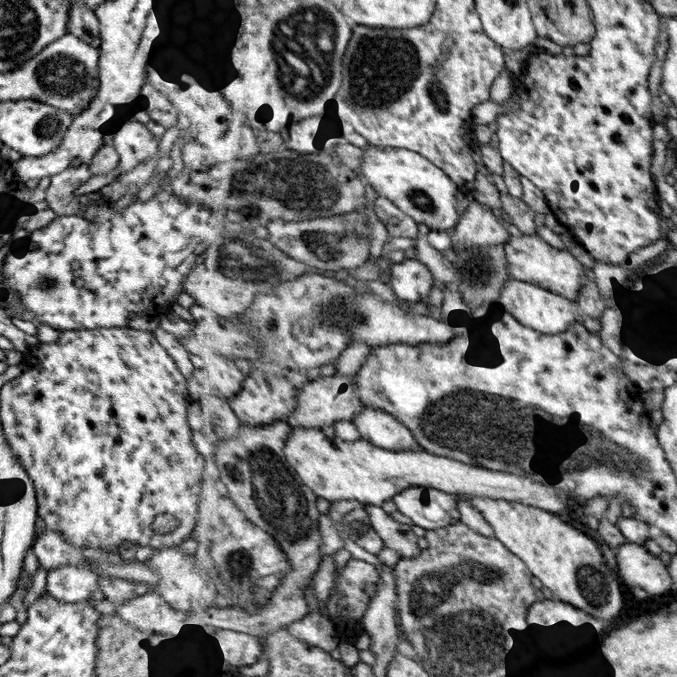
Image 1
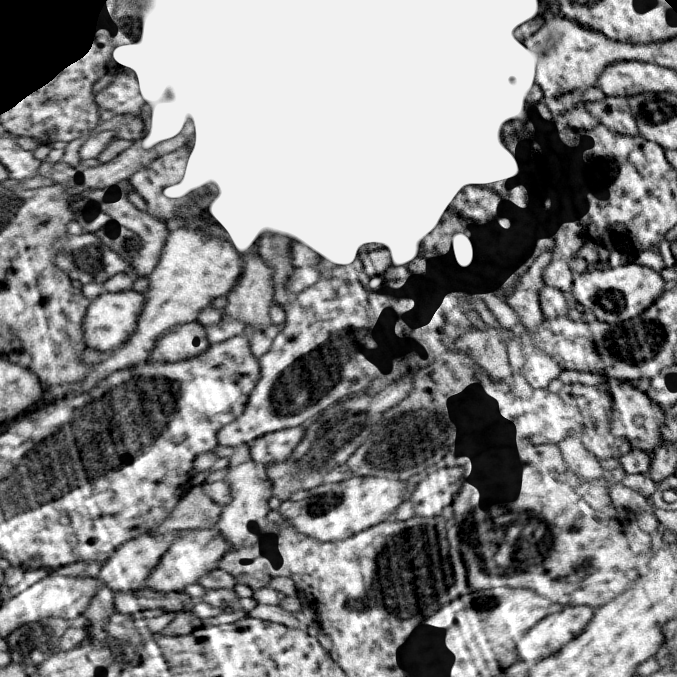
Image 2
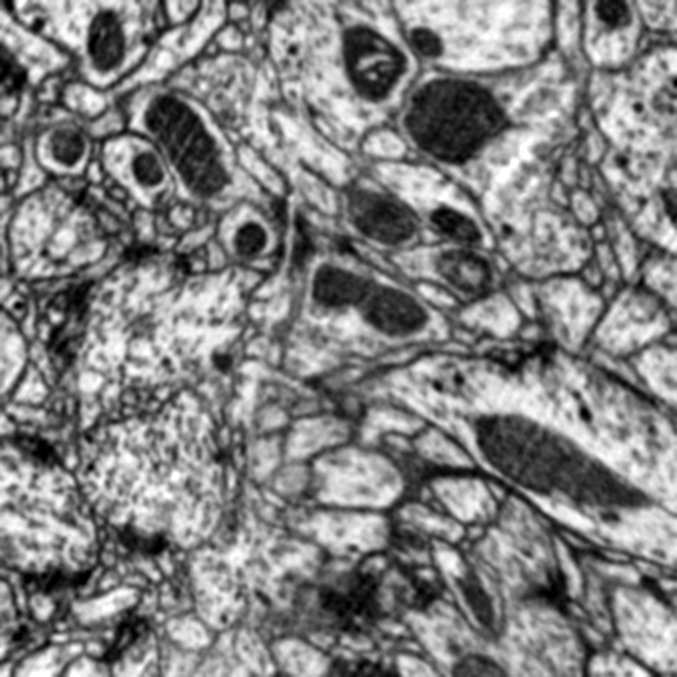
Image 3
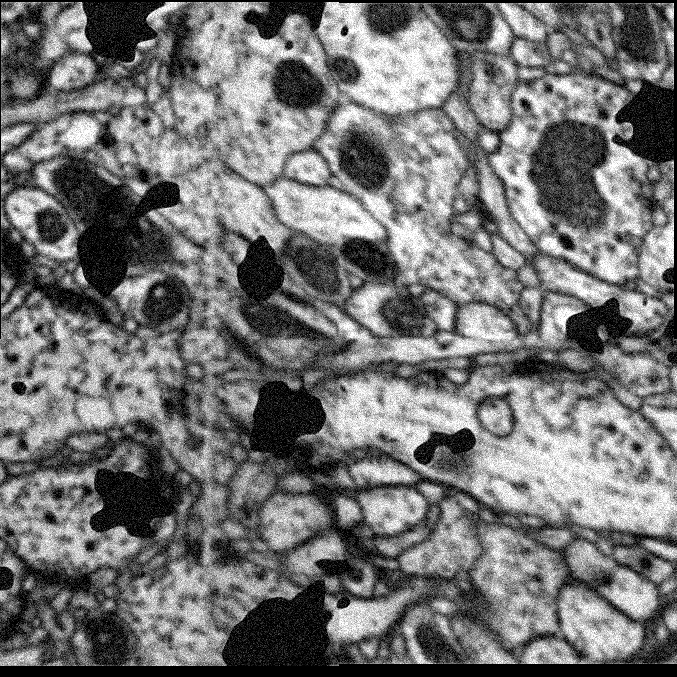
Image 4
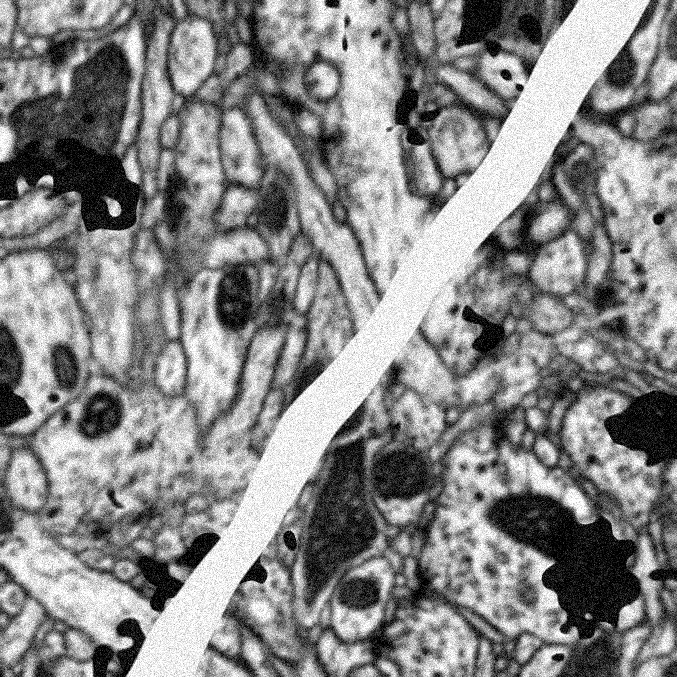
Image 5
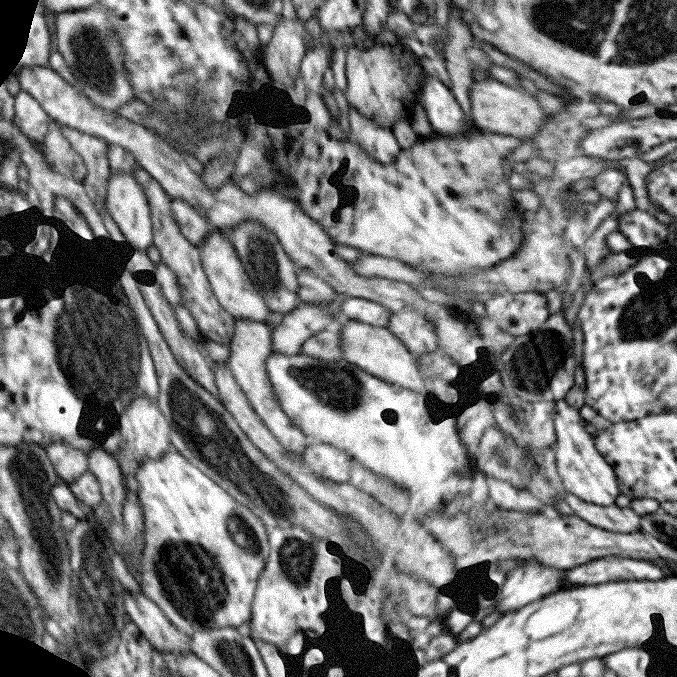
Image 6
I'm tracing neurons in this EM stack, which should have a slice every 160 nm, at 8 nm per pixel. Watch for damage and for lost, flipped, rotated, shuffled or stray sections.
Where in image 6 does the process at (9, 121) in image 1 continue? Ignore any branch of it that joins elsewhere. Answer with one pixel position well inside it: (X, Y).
(588, 476)

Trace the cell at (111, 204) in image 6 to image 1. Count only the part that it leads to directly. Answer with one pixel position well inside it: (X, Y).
(537, 309)

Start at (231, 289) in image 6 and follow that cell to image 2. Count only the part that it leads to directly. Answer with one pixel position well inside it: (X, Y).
(194, 553)

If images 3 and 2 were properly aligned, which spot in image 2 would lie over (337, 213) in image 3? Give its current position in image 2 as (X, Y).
(428, 408)

